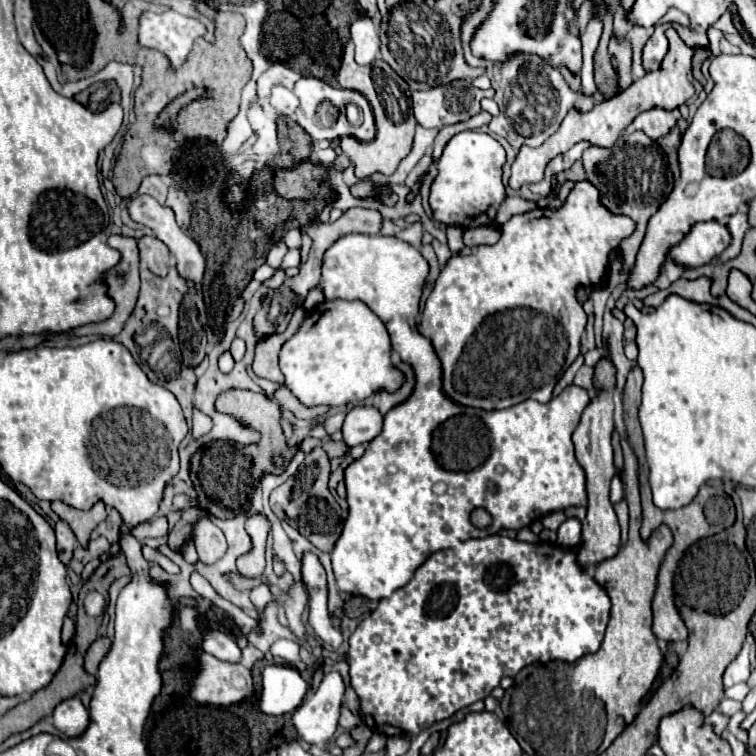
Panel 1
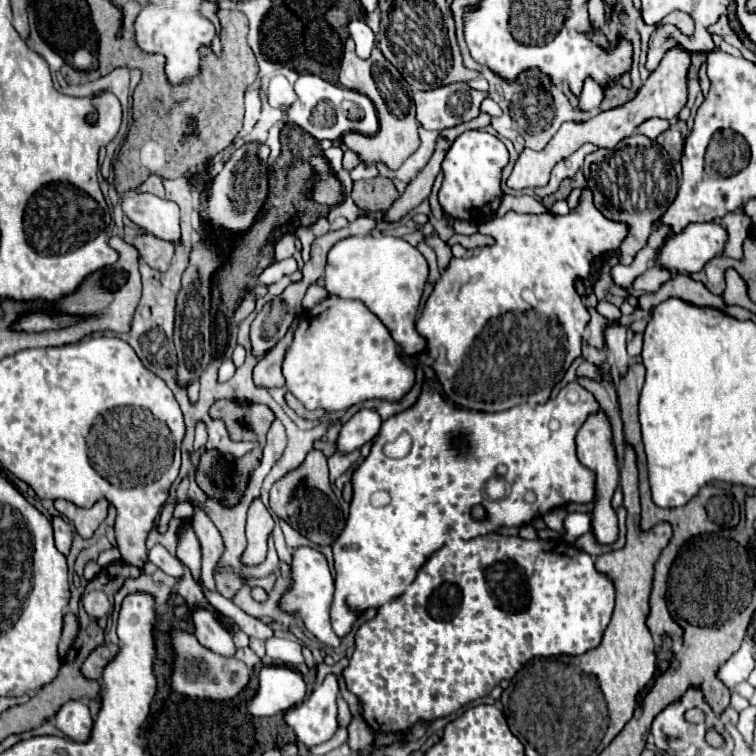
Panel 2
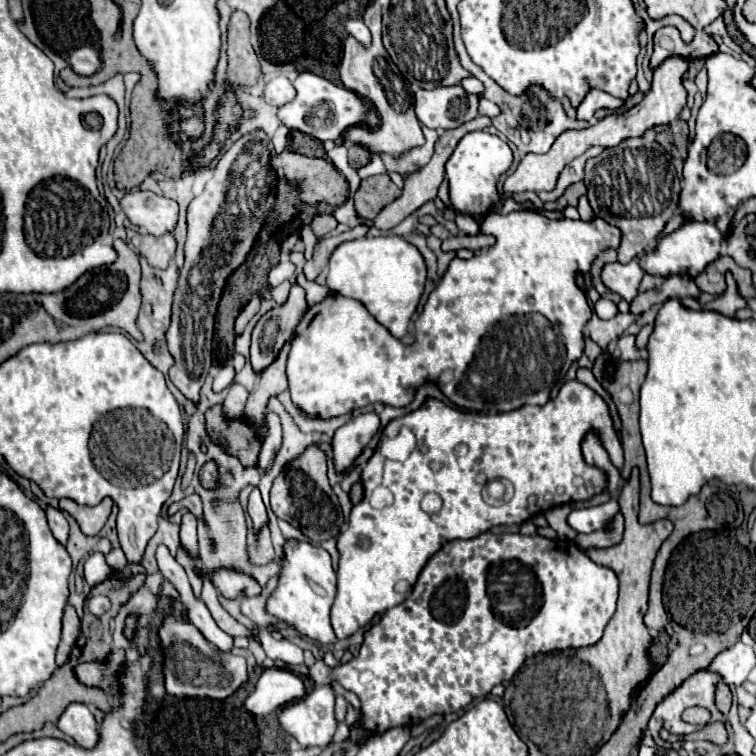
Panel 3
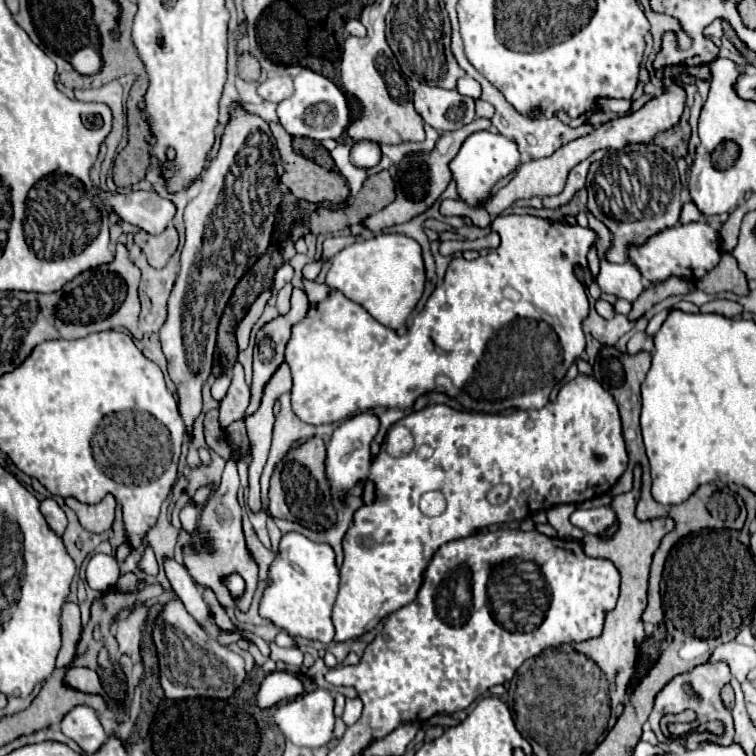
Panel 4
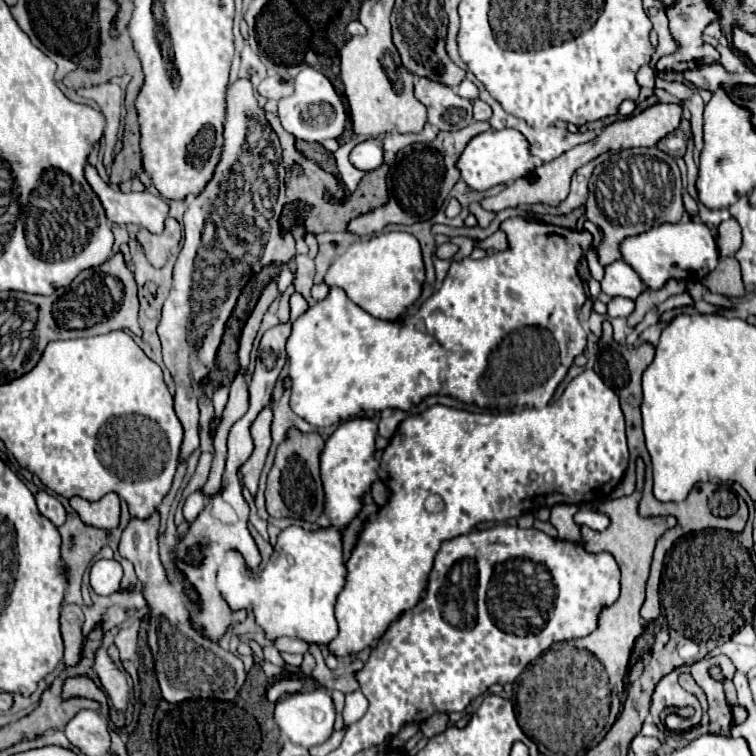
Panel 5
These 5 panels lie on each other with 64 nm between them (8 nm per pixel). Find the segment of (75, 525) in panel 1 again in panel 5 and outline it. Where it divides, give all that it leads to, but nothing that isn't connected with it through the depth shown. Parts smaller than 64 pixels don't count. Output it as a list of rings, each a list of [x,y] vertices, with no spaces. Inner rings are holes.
[[[112,492],[100,498],[98,502],[88,502],[78,496],[70,498],[70,506],[78,512],[80,520],[86,526],[102,528],[102,530],[112,530],[118,526],[118,516],[120,516],[120,498]]]

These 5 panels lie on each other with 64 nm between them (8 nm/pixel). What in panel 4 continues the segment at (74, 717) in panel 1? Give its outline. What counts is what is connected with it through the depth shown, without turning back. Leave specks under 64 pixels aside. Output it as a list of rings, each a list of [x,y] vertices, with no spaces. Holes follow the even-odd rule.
[[[74,706],[64,716],[60,728],[86,754],[96,752],[104,744],[104,740],[106,740],[106,732],[104,732],[100,720],[96,718],[96,712],[92,708],[88,708],[88,706]]]

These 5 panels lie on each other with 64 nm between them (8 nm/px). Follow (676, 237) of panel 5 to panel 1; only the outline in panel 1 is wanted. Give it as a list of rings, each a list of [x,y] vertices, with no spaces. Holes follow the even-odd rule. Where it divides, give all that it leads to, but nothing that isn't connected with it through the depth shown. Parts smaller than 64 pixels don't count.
[[[698,222],[692,226],[688,236],[670,250],[670,258],[690,268],[708,264],[712,258],[718,258],[724,248],[730,244],[732,236],[728,228],[720,222]]]

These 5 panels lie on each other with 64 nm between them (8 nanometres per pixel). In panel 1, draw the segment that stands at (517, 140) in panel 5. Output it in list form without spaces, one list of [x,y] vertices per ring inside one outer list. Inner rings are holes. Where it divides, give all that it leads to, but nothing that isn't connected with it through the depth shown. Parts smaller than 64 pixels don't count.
[[[466,130],[450,138],[438,158],[438,176],[430,186],[432,218],[446,226],[478,228],[492,224],[496,210],[506,198],[502,184],[502,166],[506,162],[504,148],[486,132]]]

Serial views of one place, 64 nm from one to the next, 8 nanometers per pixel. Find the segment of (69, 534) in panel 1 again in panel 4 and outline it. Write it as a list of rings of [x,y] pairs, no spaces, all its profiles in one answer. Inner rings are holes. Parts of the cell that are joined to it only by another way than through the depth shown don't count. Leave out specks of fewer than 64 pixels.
[[[52,498],[42,500],[40,510],[42,510],[42,514],[44,514],[48,526],[50,526],[58,536],[62,536],[64,530],[66,530],[66,514],[64,514],[64,510],[62,510]]]

